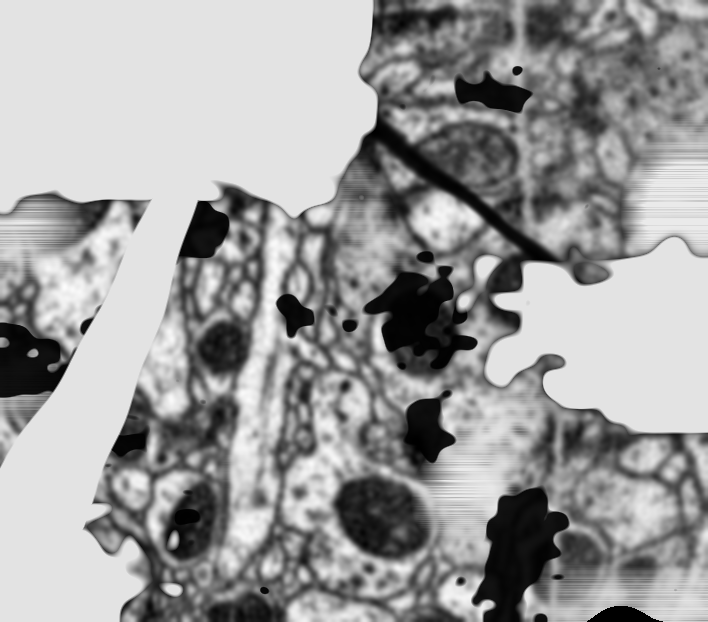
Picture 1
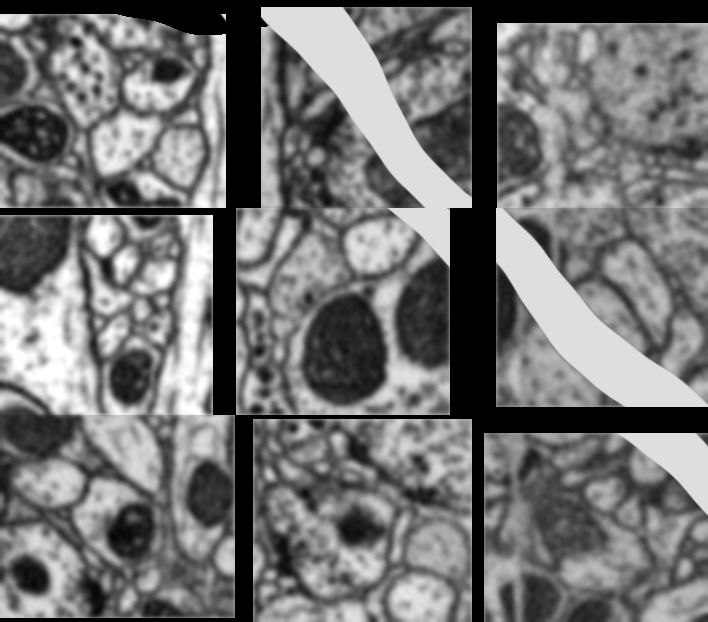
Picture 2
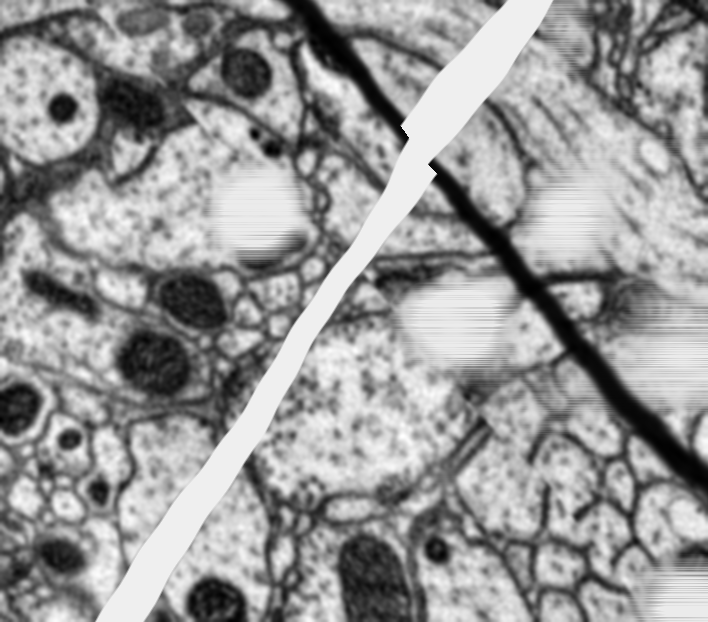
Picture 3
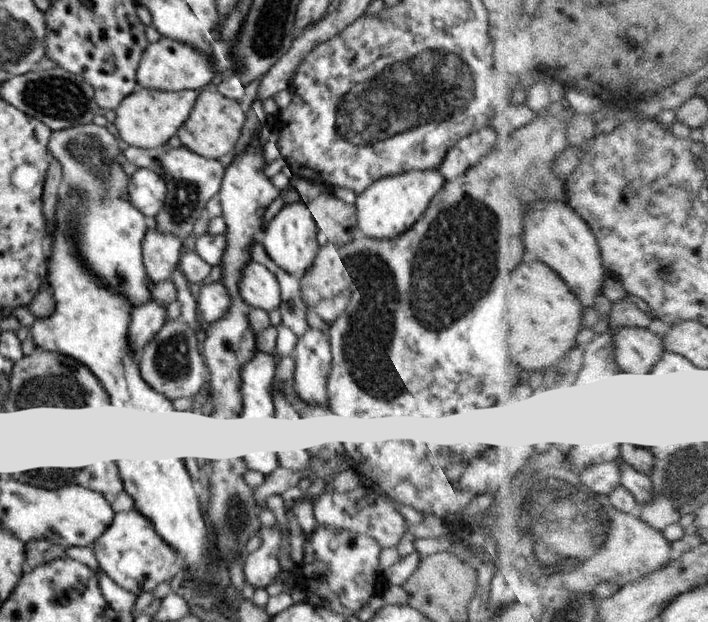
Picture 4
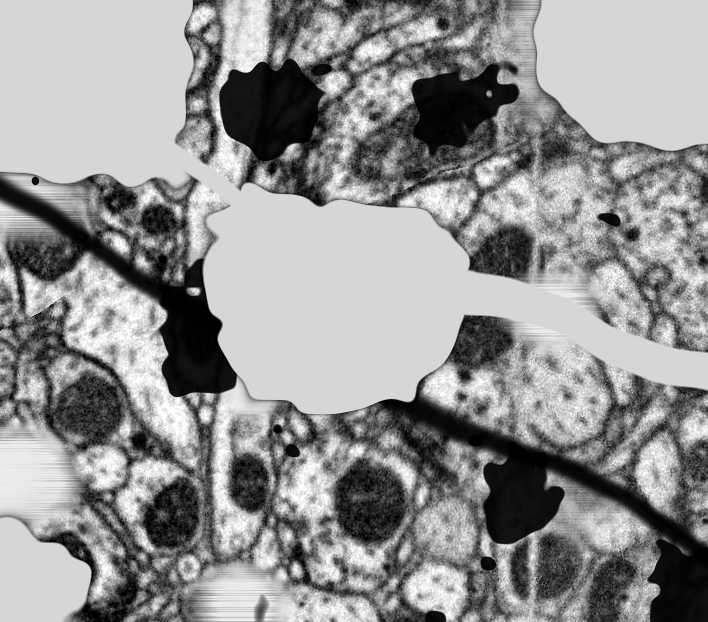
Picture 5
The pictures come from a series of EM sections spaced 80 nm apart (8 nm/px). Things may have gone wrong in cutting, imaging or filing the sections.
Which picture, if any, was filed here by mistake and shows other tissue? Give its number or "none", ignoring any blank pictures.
3

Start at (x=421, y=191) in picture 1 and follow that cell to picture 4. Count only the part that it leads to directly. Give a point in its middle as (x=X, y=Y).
(x=390, y=206)

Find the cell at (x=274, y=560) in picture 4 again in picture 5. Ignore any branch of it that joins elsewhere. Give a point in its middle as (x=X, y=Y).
(x=267, y=554)

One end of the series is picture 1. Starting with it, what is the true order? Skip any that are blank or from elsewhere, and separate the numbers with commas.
1, 5, 2, 4

